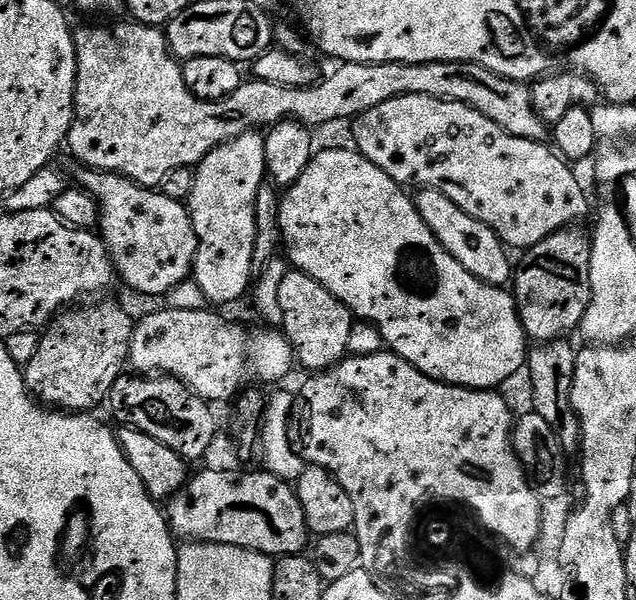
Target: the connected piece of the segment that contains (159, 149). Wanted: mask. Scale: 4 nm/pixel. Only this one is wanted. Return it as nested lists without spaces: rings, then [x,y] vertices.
[[[133,20],[125,21],[118,22],[115,26],[86,26],[83,30],[80,30],[80,28],[74,30],[74,47],[78,53],[78,75],[76,76],[76,88],[74,89],[74,122],[70,125],[68,150],[70,146],[71,152],[78,157],[77,161],[81,165],[88,166],[91,170],[103,170],[109,174],[119,174],[128,180],[132,180],[138,186],[147,188],[161,187],[164,176],[168,176],[168,172],[172,172],[172,168],[197,167],[198,163],[204,160],[204,156],[208,156],[208,152],[212,152],[220,144],[224,144],[249,130],[269,128],[276,122],[283,122],[286,118],[293,118],[295,122],[302,122],[305,126],[311,128],[326,126],[329,122],[342,122],[345,118],[353,120],[358,115],[368,112],[368,108],[376,108],[376,104],[384,104],[384,100],[392,100],[393,98],[408,96],[409,94],[443,98],[449,102],[459,102],[465,106],[470,106],[476,112],[488,116],[488,120],[492,120],[492,124],[500,124],[500,128],[504,128],[504,132],[508,132],[517,138],[532,140],[533,142],[546,142],[548,138],[547,124],[544,120],[540,120],[540,116],[536,116],[536,108],[532,104],[530,86],[527,83],[513,82],[488,68],[484,68],[480,64],[472,64],[471,62],[343,62],[337,67],[339,70],[335,74],[330,74],[327,78],[325,75],[321,80],[313,82],[313,84],[304,88],[284,88],[280,84],[246,80],[243,81],[240,88],[236,88],[236,92],[232,92],[232,96],[228,96],[224,100],[205,102],[196,96],[192,96],[188,84],[184,84],[182,67],[179,59],[170,53],[165,33],[156,26],[146,26],[142,22]]]

